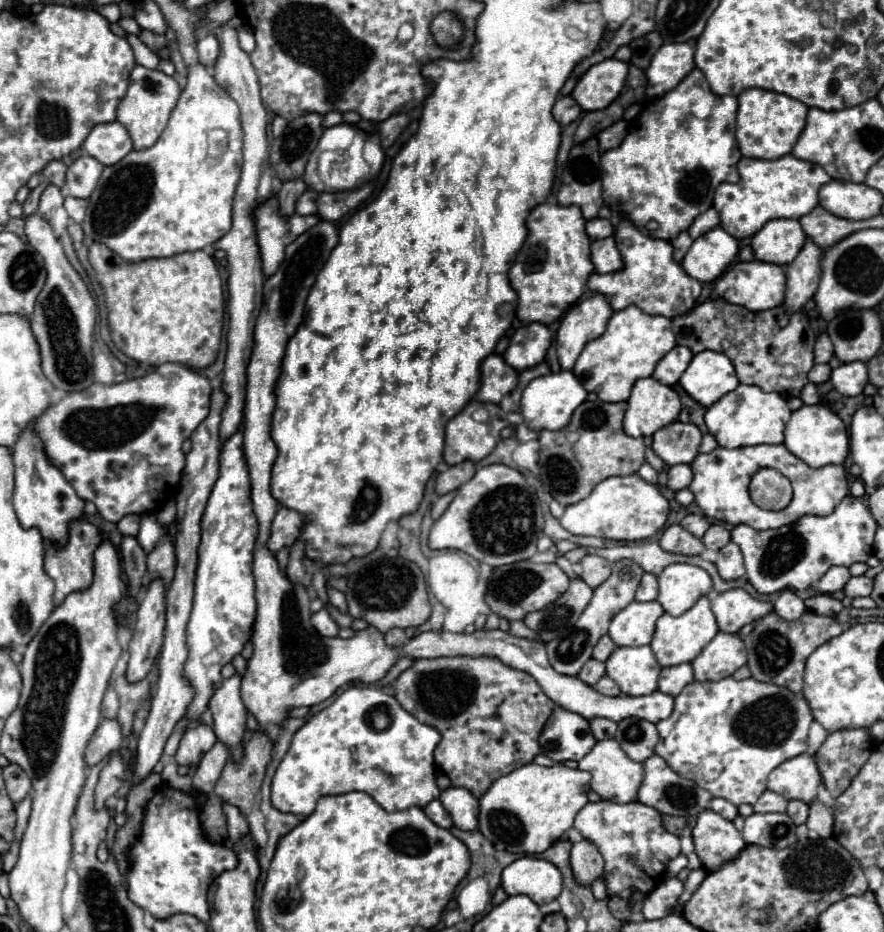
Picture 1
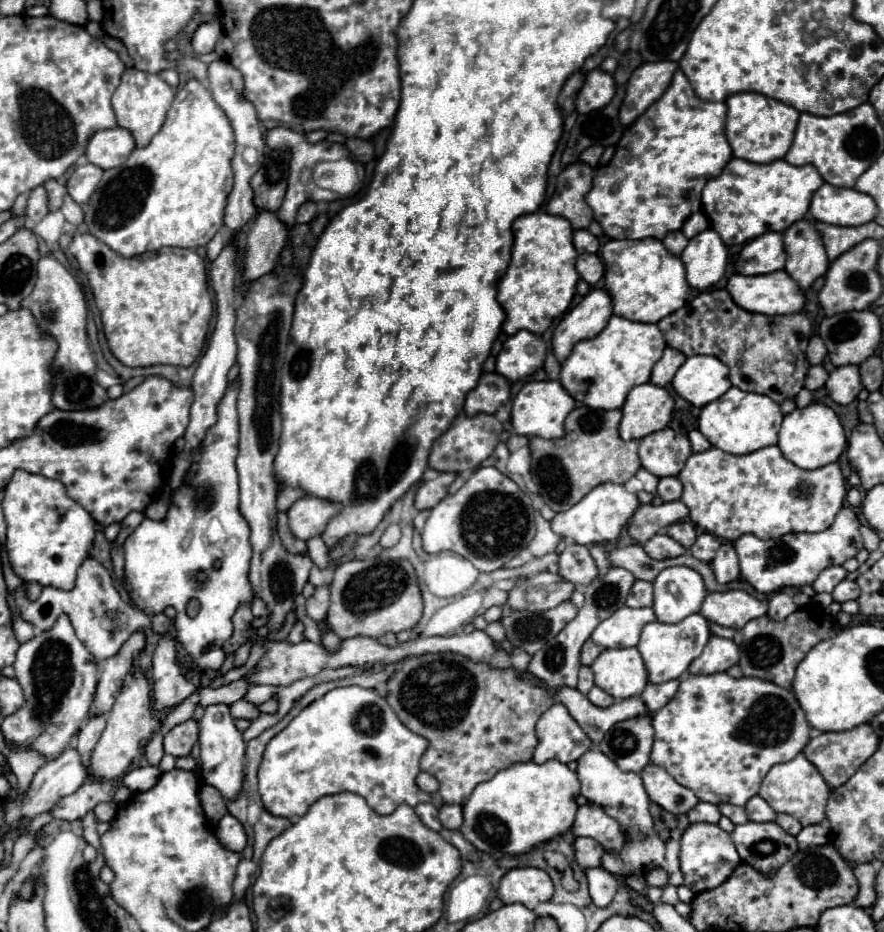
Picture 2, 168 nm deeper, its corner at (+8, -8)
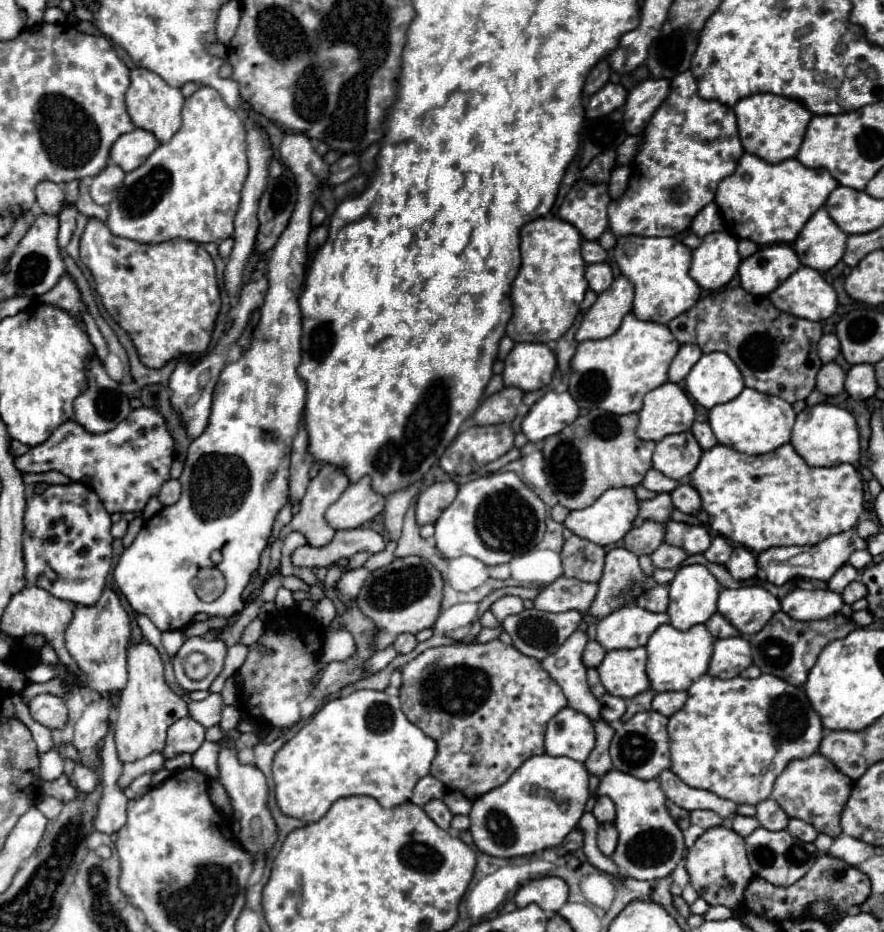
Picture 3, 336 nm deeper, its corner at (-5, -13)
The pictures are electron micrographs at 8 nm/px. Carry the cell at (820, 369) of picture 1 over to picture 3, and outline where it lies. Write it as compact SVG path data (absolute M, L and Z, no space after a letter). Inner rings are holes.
M829 362L821 366L817 374L817 390L827 396L837 396L843 390L843 380L845 380L845 372L841 370L841 366Z

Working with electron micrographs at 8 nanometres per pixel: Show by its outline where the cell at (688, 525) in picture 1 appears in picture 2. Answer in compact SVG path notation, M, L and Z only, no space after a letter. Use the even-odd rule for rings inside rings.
M678 521L678 523L672 523L668 525L668 535L678 541L682 547L692 547L694 541L696 541L696 527L688 521Z

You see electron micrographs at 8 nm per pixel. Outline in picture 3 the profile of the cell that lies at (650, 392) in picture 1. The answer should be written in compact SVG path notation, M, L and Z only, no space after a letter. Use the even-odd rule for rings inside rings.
M673 382L645 394L643 408L639 412L637 436L641 440L659 442L661 438L677 432L685 432L695 422L695 408L689 396Z

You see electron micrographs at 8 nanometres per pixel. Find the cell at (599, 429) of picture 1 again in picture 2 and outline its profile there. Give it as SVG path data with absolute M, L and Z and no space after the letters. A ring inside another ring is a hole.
M576 407L568 413L564 427L566 427L566 437L568 443L564 443L564 439L542 439L542 437L532 437L530 439L530 453L532 453L532 477L536 481L536 485L540 487L540 495L544 499L544 503L558 511L566 511L568 507L572 507L574 503L578 503L592 487L600 485L600 483L626 483L638 469L640 469L640 459L638 459L638 445L640 441L622 441L618 435L618 423L620 423L622 411L614 409L614 411L596 411L590 407Z

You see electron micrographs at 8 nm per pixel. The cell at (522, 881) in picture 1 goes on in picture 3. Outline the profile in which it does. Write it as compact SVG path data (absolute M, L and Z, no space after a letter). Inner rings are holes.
M543 876L543 878L535 878L523 884L519 892L515 894L515 904L519 908L527 904L537 904L543 910L557 912L567 902L567 894L569 894L567 884L561 878Z

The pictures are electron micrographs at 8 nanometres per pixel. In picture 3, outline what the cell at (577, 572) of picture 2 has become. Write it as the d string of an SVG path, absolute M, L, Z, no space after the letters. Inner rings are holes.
M571 536L561 550L561 560L565 576L583 582L599 582L603 574L605 550L589 540Z

